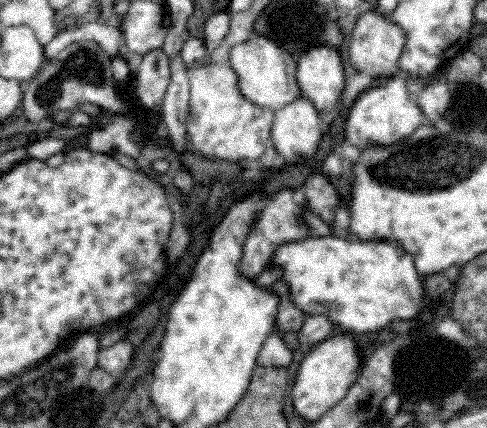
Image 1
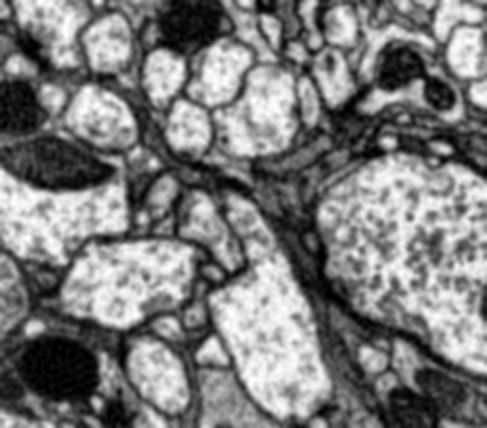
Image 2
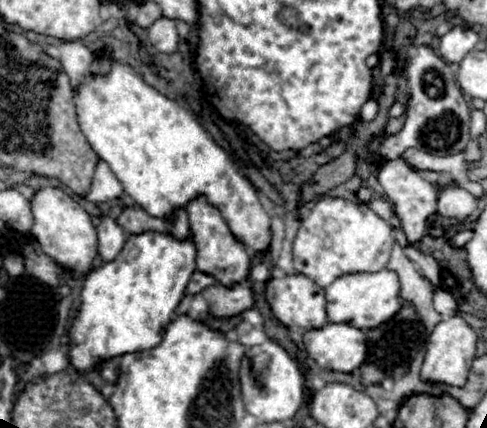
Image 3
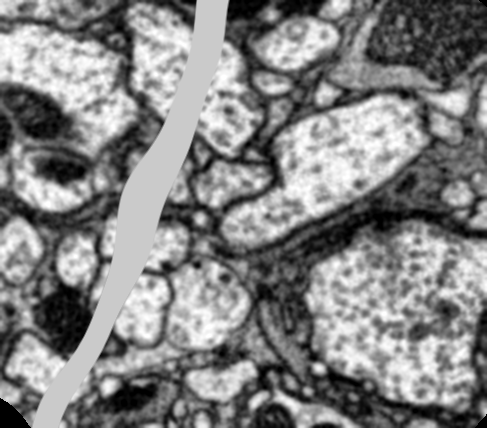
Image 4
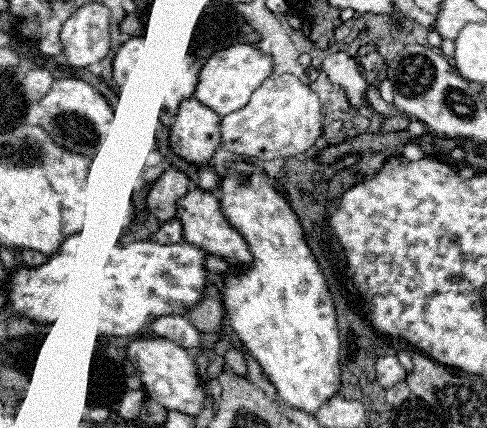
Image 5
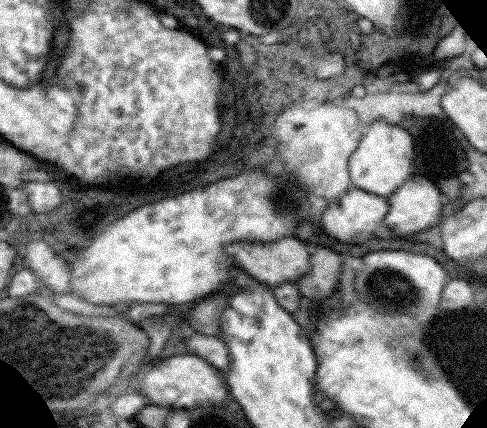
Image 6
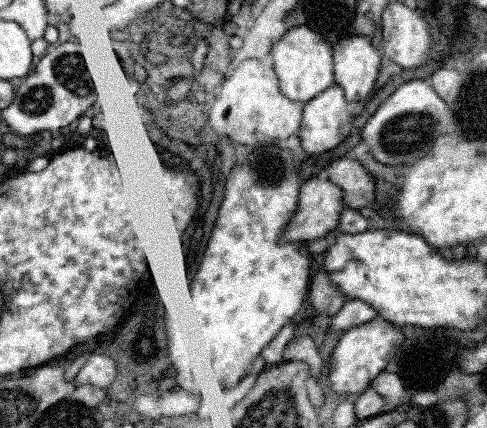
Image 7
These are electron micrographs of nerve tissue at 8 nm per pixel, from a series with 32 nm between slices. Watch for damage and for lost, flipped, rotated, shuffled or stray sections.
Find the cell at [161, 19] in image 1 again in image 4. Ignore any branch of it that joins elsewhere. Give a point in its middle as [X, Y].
[203, 427]

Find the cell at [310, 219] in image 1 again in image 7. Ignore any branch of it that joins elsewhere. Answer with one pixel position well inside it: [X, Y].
[353, 222]

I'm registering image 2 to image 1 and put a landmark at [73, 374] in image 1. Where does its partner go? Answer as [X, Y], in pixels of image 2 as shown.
[413, 374]

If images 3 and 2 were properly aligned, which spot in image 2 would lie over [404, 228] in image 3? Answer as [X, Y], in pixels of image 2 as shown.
[296, 62]

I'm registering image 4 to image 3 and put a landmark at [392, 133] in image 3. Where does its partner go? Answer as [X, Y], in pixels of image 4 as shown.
[288, 383]

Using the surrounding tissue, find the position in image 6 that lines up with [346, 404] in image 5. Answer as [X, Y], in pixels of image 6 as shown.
[50, 255]

